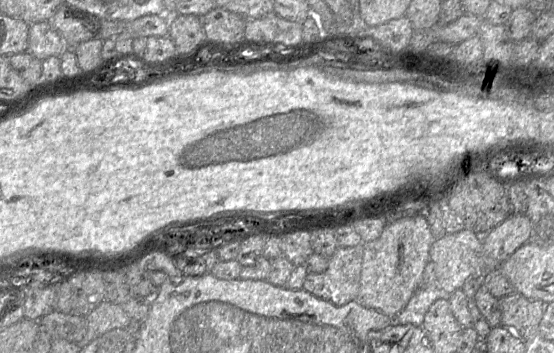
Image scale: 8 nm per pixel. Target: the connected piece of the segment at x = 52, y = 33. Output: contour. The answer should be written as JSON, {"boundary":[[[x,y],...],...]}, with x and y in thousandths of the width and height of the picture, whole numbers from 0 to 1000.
{"boundary":[[[87,59],[52,68],[49,144],[70,170],[108,159],[121,139],[116,110]]]}

